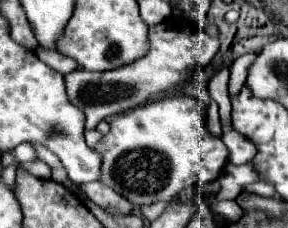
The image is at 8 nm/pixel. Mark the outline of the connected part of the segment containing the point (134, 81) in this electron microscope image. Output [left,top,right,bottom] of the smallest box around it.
[66,18,220,130]

